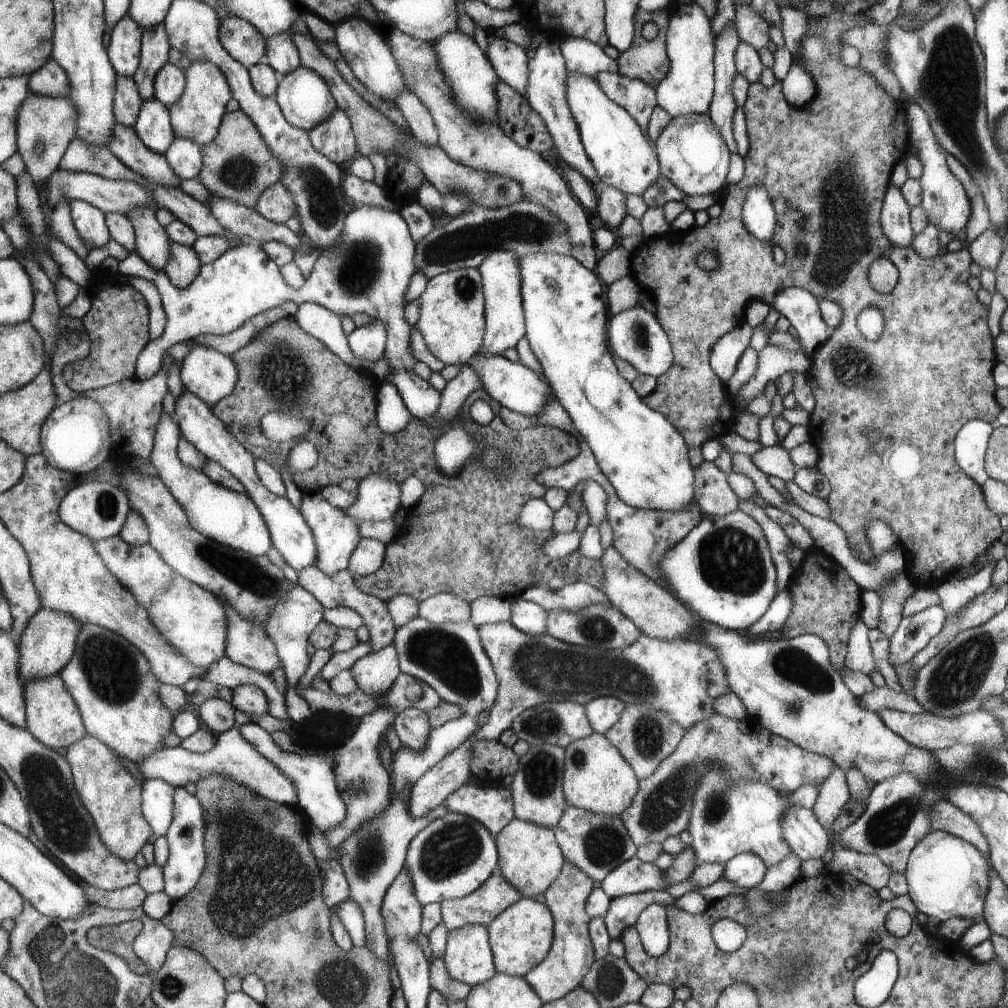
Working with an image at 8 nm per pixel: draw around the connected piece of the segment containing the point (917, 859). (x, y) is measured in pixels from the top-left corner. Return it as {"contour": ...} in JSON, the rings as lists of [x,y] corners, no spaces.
{"contour":[[[929,831],[924,839],[915,844],[904,873],[909,898],[917,912],[924,913],[937,922],[953,917],[976,921],[982,919],[991,878],[988,857],[984,857],[975,845],[945,831]]]}

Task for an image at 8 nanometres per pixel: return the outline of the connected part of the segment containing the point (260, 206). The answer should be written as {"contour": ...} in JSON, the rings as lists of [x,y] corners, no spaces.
{"contour":[[[278,183],[263,192],[255,210],[272,222],[285,223],[291,216],[296,216],[296,203],[289,189]]]}

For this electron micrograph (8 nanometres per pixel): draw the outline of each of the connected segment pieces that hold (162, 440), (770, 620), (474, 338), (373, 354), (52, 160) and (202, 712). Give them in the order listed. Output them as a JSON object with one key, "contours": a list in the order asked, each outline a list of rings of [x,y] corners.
{"contours":[[[[163,412],[163,416],[160,416],[158,432],[155,435],[155,450],[149,462],[156,467],[159,478],[171,490],[172,496],[186,510],[188,521],[194,526],[196,532],[202,533],[204,537],[212,541],[256,556],[266,555],[273,546],[273,542],[267,519],[263,513],[259,512],[255,502],[244,492],[235,492],[232,488],[225,488],[210,480],[201,471],[186,468],[179,460],[180,436],[181,431],[175,418]]],[[[787,588],[778,592],[765,612],[754,624],[748,627],[749,635],[774,632],[782,628],[793,605],[792,597]]],[[[468,267],[433,276],[418,300],[421,307],[416,328],[437,359],[445,365],[463,366],[480,352],[486,334],[486,293],[479,269]]],[[[373,319],[368,326],[356,328],[350,336],[349,345],[352,352],[362,360],[377,361],[385,352],[387,332],[382,321]]],[[[32,92],[19,109],[19,151],[25,159],[27,170],[35,177],[39,186],[48,220],[56,207],[52,207],[47,200],[47,183],[61,168],[72,142],[79,136],[80,118],[80,110],[70,97],[55,98]]],[[[208,699],[195,709],[212,734],[220,734],[235,727],[235,708],[224,699]]]]}

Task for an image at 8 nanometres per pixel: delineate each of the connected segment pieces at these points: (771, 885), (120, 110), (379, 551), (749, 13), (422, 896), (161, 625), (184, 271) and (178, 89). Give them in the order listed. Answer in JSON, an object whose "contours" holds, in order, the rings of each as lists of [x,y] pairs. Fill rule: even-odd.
{"contours":[[[[789,853],[782,863],[768,868],[763,882],[760,882],[760,885],[756,888],[768,893],[778,893],[788,889],[800,878],[801,873],[799,869],[802,862],[795,853]]],[[[119,76],[115,99],[115,112],[118,123],[133,127],[139,117],[143,105],[143,98],[139,93],[139,86],[130,76]]],[[[362,537],[350,555],[347,569],[356,578],[371,575],[382,566],[387,548],[387,542]]],[[[751,4],[736,5],[736,28],[739,40],[762,51],[771,40],[770,25],[761,15],[752,10]]],[[[450,811],[419,830],[407,848],[407,871],[422,906],[468,896],[490,878],[498,864],[495,836],[479,820]]],[[[121,535],[96,541],[100,554],[115,575],[129,588],[149,612],[153,624],[189,661],[208,667],[226,656],[228,636],[227,610],[221,600],[199,584],[180,576],[150,542],[134,546]]],[[[171,241],[171,256],[162,271],[178,289],[186,289],[200,273],[201,263],[192,247]]],[[[168,63],[161,69],[155,79],[155,97],[170,107],[179,101],[187,85],[184,70]]]]}

